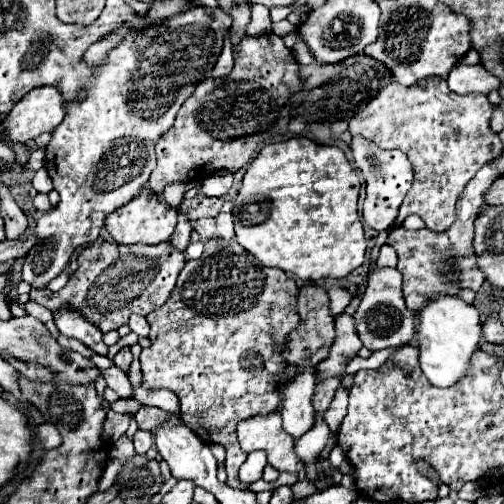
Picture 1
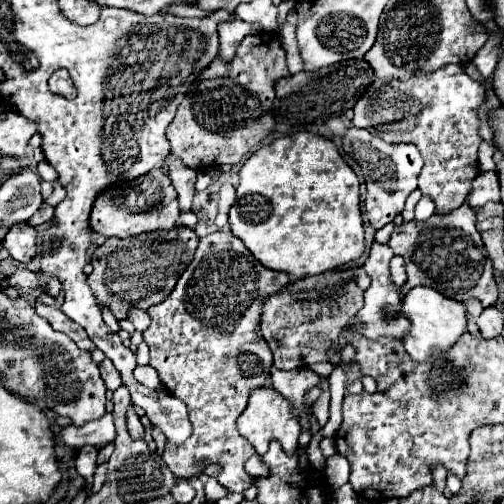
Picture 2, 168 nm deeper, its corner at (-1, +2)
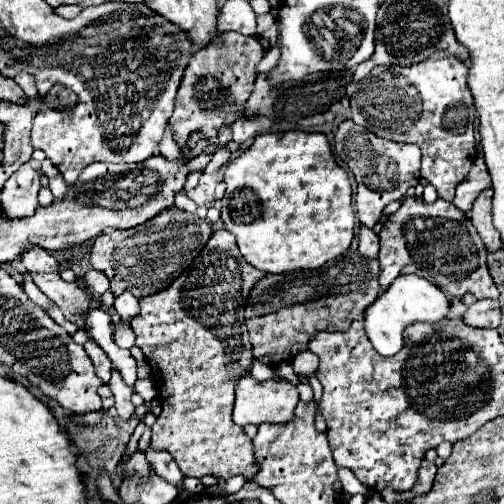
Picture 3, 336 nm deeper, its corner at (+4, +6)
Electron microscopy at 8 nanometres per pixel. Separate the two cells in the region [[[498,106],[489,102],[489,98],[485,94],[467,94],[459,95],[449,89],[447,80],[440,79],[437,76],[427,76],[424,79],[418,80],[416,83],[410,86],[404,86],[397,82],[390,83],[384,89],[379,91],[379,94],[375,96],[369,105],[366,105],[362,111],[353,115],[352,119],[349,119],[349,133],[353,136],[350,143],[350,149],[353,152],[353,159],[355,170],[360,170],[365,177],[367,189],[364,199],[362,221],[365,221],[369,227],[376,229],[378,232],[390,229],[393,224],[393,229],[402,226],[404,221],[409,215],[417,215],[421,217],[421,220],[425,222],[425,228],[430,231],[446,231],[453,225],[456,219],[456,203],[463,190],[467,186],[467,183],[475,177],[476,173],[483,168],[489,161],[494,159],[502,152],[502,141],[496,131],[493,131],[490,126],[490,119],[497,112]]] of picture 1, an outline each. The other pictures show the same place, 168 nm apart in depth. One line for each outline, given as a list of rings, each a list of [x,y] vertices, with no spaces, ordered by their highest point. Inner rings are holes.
[[[427,76],[410,86],[397,82],[390,83],[379,91],[369,105],[349,119],[349,133],[360,135],[373,141],[380,149],[401,151],[408,158],[413,170],[413,184],[407,192],[395,221],[393,229],[402,226],[409,215],[417,215],[425,222],[430,231],[446,231],[456,219],[456,203],[467,183],[489,161],[502,152],[502,141],[490,126],[490,119],[497,112],[498,106],[489,102],[485,94],[459,95],[449,89],[447,80],[437,76]]]
[[[360,135],[353,136],[350,143],[355,170],[365,177],[367,189],[364,199],[362,221],[378,232],[390,229],[397,217],[399,208],[413,184],[413,170],[408,158],[401,151],[380,149],[373,141]]]

